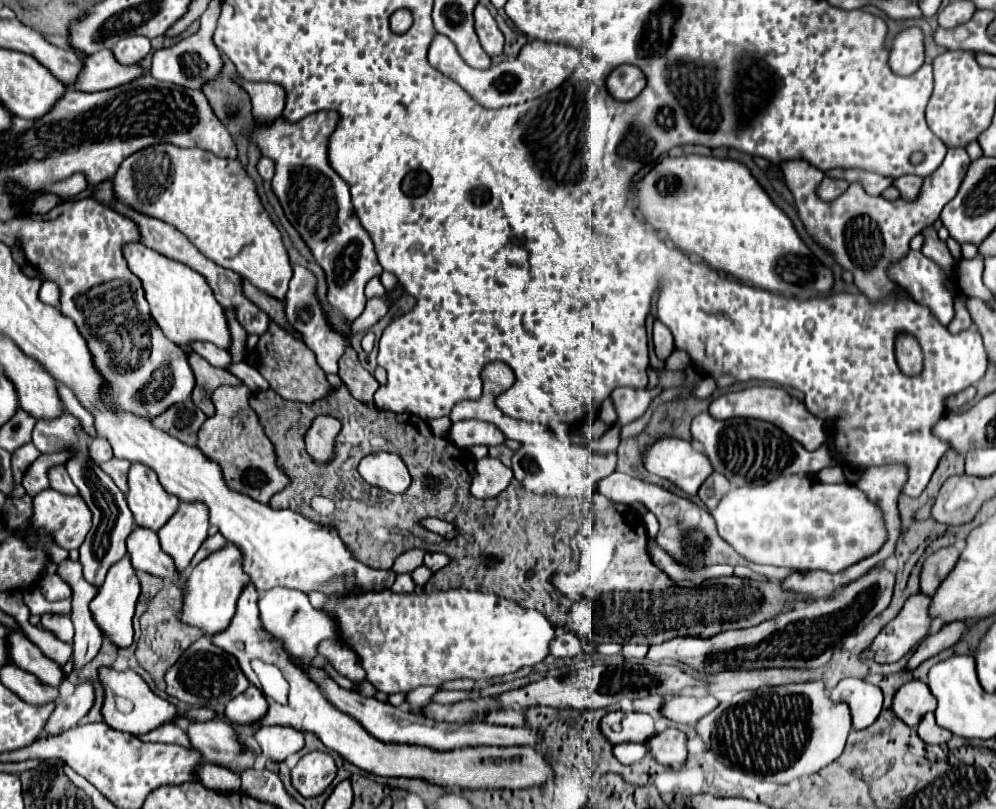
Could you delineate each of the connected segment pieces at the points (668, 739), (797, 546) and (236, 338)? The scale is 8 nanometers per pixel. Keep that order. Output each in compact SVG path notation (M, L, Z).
M680 730L658 732L658 738L654 738L654 742L650 742L648 748L654 752L656 760L664 766L680 768L688 760L686 734Z
M804 474L780 476L764 486L732 488L722 496L710 514L716 520L718 534L738 554L756 564L790 566L798 570L822 568L828 572L838 572L874 554L886 542L882 512L878 512L878 506L870 504L870 500L854 484L822 484L816 478L808 478Z
M226 310L226 316L228 316L228 322L230 322L230 330L232 330L232 348L230 348L230 354L234 358L234 362L240 362L240 360L246 360L246 330L236 322L234 318L234 312L228 312Z

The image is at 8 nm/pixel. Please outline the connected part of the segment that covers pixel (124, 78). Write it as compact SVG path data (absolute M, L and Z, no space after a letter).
M100 50L82 62L84 70L76 80L76 90L82 92L110 90L144 76L144 68L140 64L120 64L110 50Z

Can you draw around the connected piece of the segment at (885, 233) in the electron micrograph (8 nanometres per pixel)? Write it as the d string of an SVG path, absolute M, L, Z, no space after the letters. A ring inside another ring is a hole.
M948 148L948 154L940 168L924 178L924 182L936 182L936 192L924 190L914 202L902 202L900 198L888 202L882 196L866 194L858 184L850 184L850 188L836 200L822 202L816 194L816 188L824 178L822 170L810 166L804 160L790 160L782 162L782 174L786 186L794 194L798 214L810 236L826 250L830 250L842 268L852 270L854 282L862 294L866 294L870 300L878 300L880 296L886 296L896 288L896 284L886 276L888 262L896 262L898 258L902 258L910 250L910 240L922 228L938 220L942 208L958 192L968 164L970 156L964 148Z

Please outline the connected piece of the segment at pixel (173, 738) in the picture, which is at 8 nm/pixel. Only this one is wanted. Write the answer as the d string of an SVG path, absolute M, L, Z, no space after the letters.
M168 722L166 726L158 726L158 730L150 730L150 734L142 734L138 738L142 738L144 742L166 742L166 744L178 744L178 746L192 748L186 730L172 722Z

